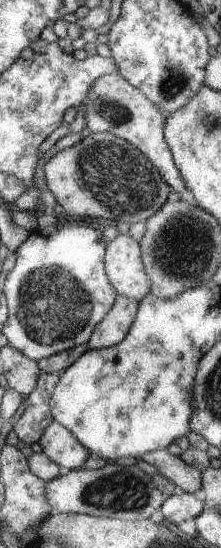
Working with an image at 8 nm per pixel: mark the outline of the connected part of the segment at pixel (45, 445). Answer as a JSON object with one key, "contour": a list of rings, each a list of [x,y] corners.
{"contour":[[[54,421],[45,430],[39,441],[42,451],[64,470],[80,470],[86,467],[91,452],[81,440],[59,421]]]}

